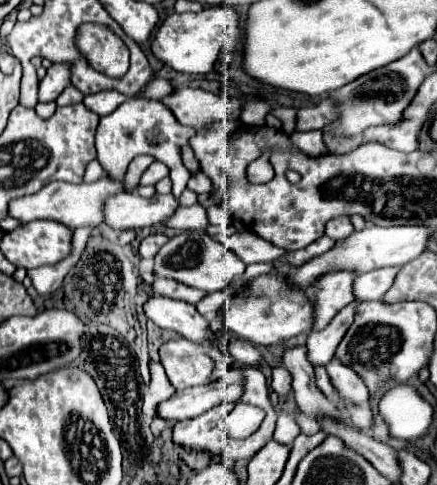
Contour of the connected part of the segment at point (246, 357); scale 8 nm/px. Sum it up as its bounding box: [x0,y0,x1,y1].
[226,336,262,366]

